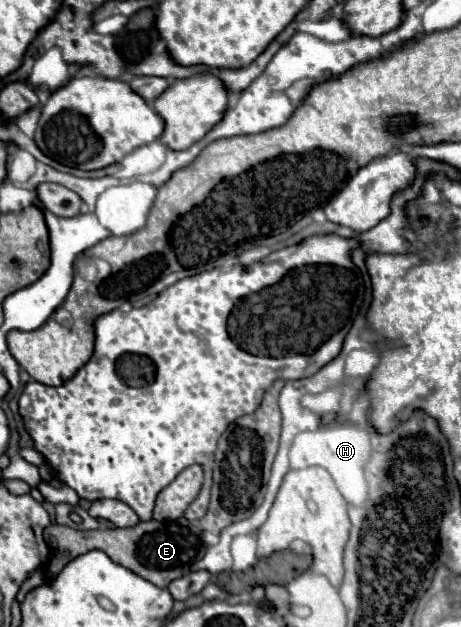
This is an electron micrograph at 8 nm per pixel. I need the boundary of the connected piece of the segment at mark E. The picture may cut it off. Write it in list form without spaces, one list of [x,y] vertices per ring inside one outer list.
[[[150,519],[146,523],[140,521],[138,525],[128,529],[98,529],[98,531],[76,531],[66,525],[54,523],[44,529],[44,539],[48,539],[48,545],[52,547],[52,555],[46,565],[50,579],[54,579],[66,567],[66,563],[76,559],[78,555],[84,555],[86,551],[92,549],[100,549],[114,563],[130,569],[132,573],[154,583],[156,587],[166,589],[174,579],[188,575],[192,565],[204,555],[202,531],[196,527],[196,523],[190,523],[186,519],[178,521]]]

